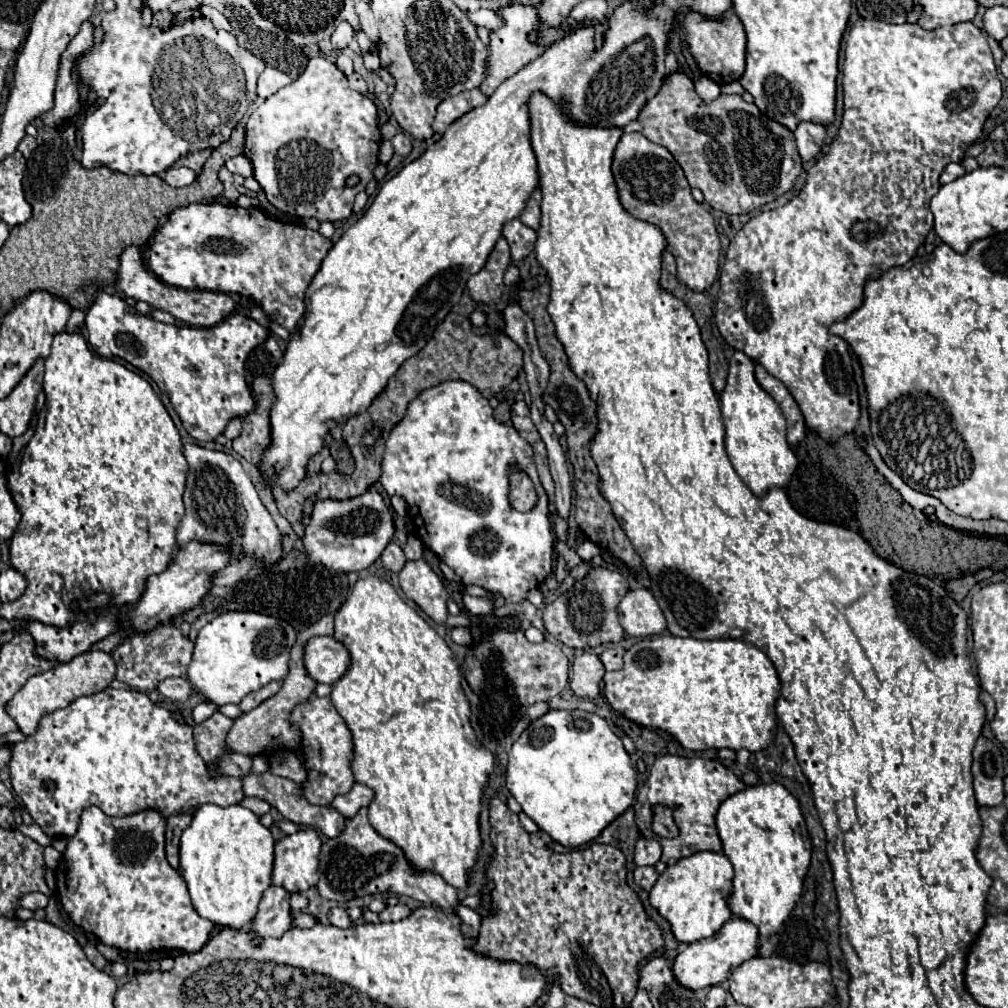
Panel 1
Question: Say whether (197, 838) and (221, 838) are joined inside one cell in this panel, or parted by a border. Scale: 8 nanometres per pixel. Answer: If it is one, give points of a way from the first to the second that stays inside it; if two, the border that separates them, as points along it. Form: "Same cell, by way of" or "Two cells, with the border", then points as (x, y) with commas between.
Same cell, by way of (201, 846)

